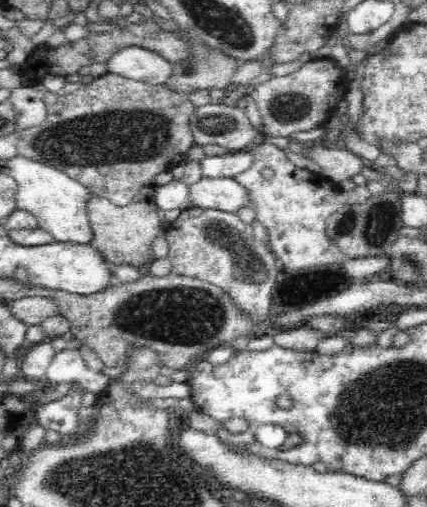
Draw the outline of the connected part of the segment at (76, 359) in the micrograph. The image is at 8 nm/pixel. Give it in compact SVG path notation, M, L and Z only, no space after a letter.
M63 349L54 353L51 363L48 365L45 373L47 379L56 385L65 381L65 383L78 383L85 392L99 395L107 385L111 385L111 377L93 373L85 365L78 349Z

